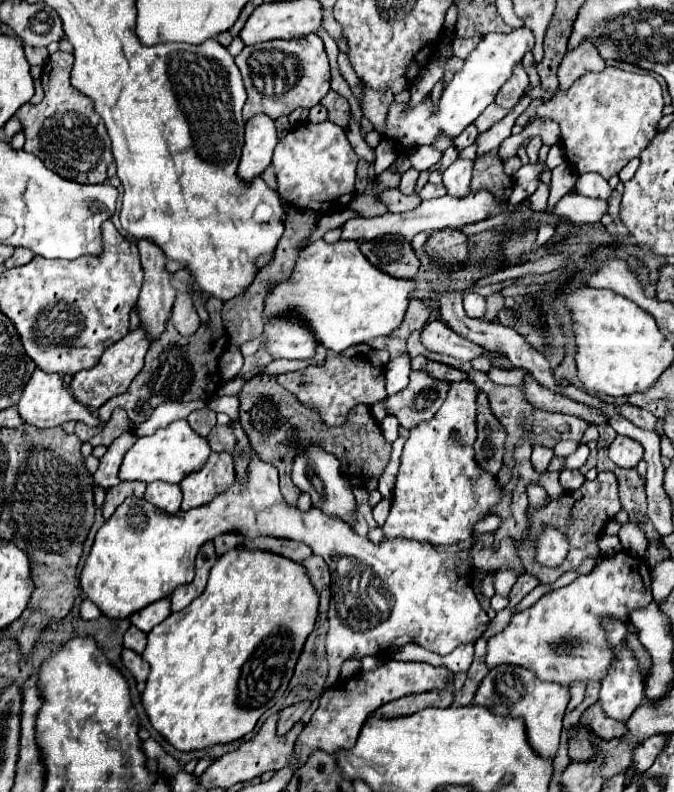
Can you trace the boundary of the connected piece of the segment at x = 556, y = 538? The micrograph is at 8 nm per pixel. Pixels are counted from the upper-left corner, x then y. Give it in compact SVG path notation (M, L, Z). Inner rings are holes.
M547 528L537 542L537 560L545 566L557 566L559 562L565 560L567 550L569 544L563 538L563 534L559 530Z

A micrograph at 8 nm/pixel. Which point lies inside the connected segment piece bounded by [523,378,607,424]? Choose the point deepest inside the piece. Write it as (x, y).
(537, 394)

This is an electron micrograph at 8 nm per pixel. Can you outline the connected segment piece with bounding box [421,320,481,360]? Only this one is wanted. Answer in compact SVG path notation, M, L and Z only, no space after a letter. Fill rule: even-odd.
M433 320L423 330L421 340L429 350L449 354L449 356L455 356L459 360L473 360L481 354L481 348L477 344L473 344L471 340L459 336L447 324L443 324L441 320Z

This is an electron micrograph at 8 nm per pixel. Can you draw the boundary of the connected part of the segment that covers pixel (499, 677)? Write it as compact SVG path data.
M503 664L499 668L489 670L489 674L483 678L483 682L479 684L479 688L473 696L473 704L481 704L481 696L491 698L491 704L487 704L487 708L495 716L523 718L525 728L527 728L529 746L535 748L535 752L539 752L541 758L553 760L553 756L559 748L559 736L563 730L561 722L563 722L563 714L565 714L565 708L569 702L569 690L565 686L541 682L535 678L535 674L531 674L529 670L525 670L521 666Z

